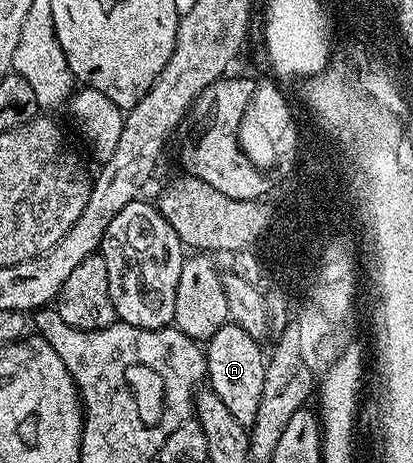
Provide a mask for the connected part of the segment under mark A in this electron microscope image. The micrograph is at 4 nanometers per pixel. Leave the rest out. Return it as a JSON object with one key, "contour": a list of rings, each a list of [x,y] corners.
{"contour":[[[227,323],[205,342],[206,372],[208,385],[220,403],[232,411],[236,423],[249,427],[256,419],[256,411],[260,408],[260,394],[264,392],[264,371],[267,358],[263,346],[248,331],[244,331],[241,323]]]}

